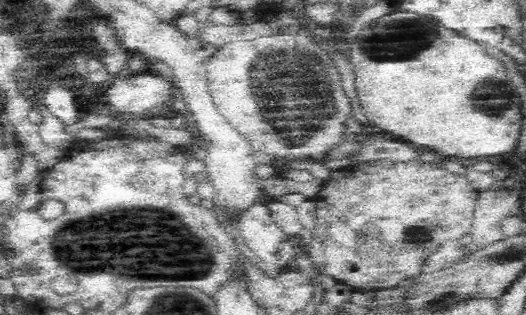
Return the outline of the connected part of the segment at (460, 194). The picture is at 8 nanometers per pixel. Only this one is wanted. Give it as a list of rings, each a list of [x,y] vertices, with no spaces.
[[[434,159],[430,163],[425,164],[420,161],[412,161],[412,163],[393,163],[392,161],[372,161],[370,163],[370,181],[376,189],[372,189],[372,193],[366,193],[366,162],[358,163],[334,163],[325,167],[324,170],[324,183],[321,187],[321,191],[312,199],[316,201],[315,211],[315,225],[311,229],[312,241],[309,245],[309,264],[312,265],[312,269],[316,273],[324,274],[333,278],[334,282],[342,283],[352,287],[352,289],[364,289],[364,287],[370,287],[370,289],[390,289],[396,287],[402,281],[415,279],[420,276],[422,269],[422,263],[432,255],[436,253],[436,250],[440,245],[446,243],[446,241],[454,239],[465,239],[469,236],[473,214],[476,206],[476,189],[472,185],[468,185],[465,173],[462,175],[456,175],[456,173],[450,173],[446,169],[440,169],[440,165],[436,163]]]

